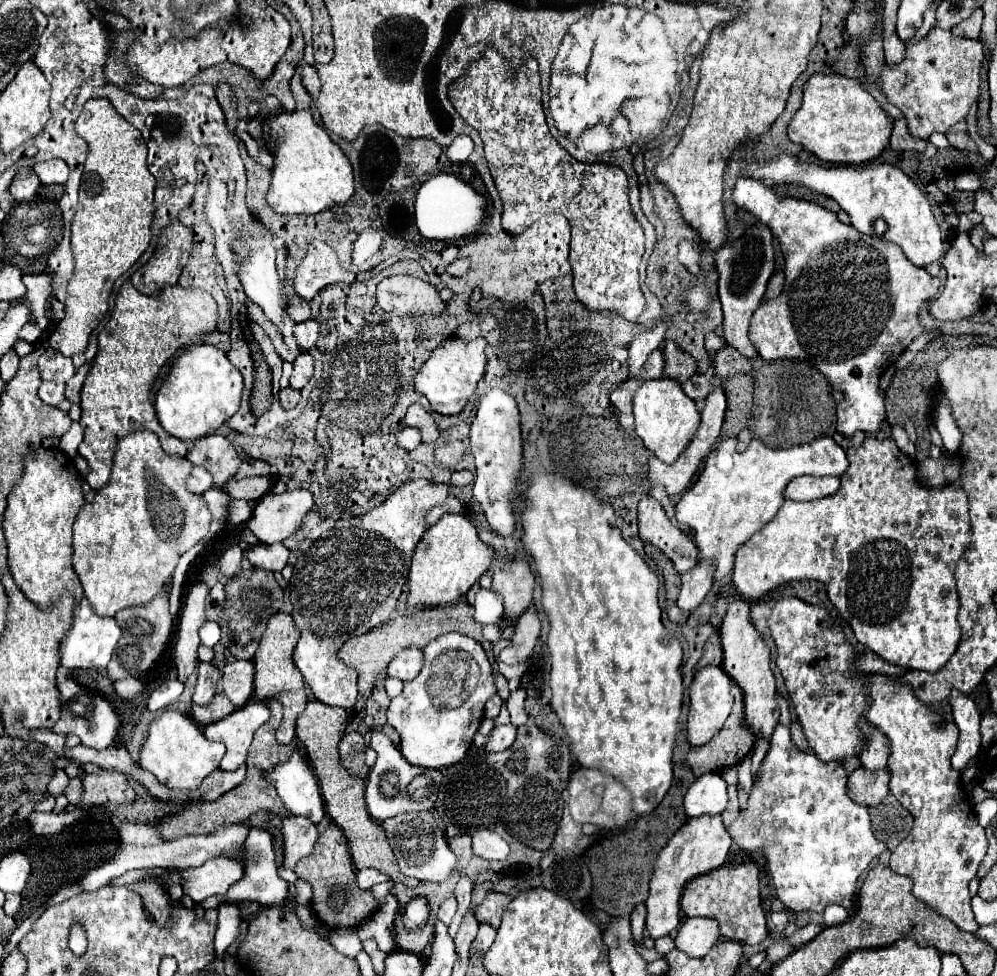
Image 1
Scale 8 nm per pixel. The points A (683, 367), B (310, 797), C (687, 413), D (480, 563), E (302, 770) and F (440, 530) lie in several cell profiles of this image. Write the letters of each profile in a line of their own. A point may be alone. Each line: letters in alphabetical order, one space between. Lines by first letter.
A
B E
C
D F

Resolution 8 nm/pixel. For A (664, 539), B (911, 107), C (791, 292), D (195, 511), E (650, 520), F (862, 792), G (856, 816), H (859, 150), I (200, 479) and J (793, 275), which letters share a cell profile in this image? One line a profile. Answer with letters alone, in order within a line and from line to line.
A E
B
C J
D
F
G
H
I

